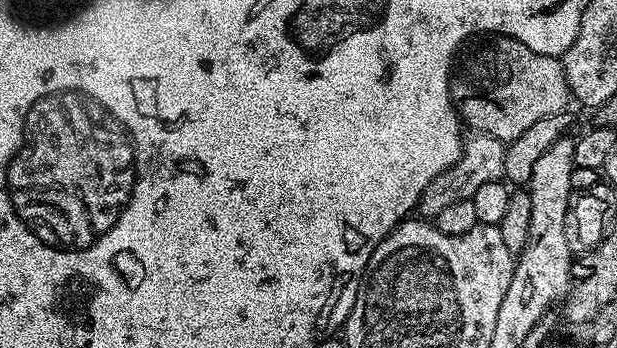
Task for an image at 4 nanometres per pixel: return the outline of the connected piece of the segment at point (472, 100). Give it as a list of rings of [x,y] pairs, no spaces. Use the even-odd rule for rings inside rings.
[[[493,35],[477,43],[480,44],[464,60],[461,58],[455,64],[450,80],[456,112],[467,126],[468,123],[472,126],[473,132],[481,131],[490,137],[511,141],[522,137],[522,133],[526,133],[534,121],[561,114],[565,110],[564,106],[570,103],[570,88],[564,64],[557,56],[534,53],[534,49],[526,49],[522,41],[511,39],[508,35]]]

